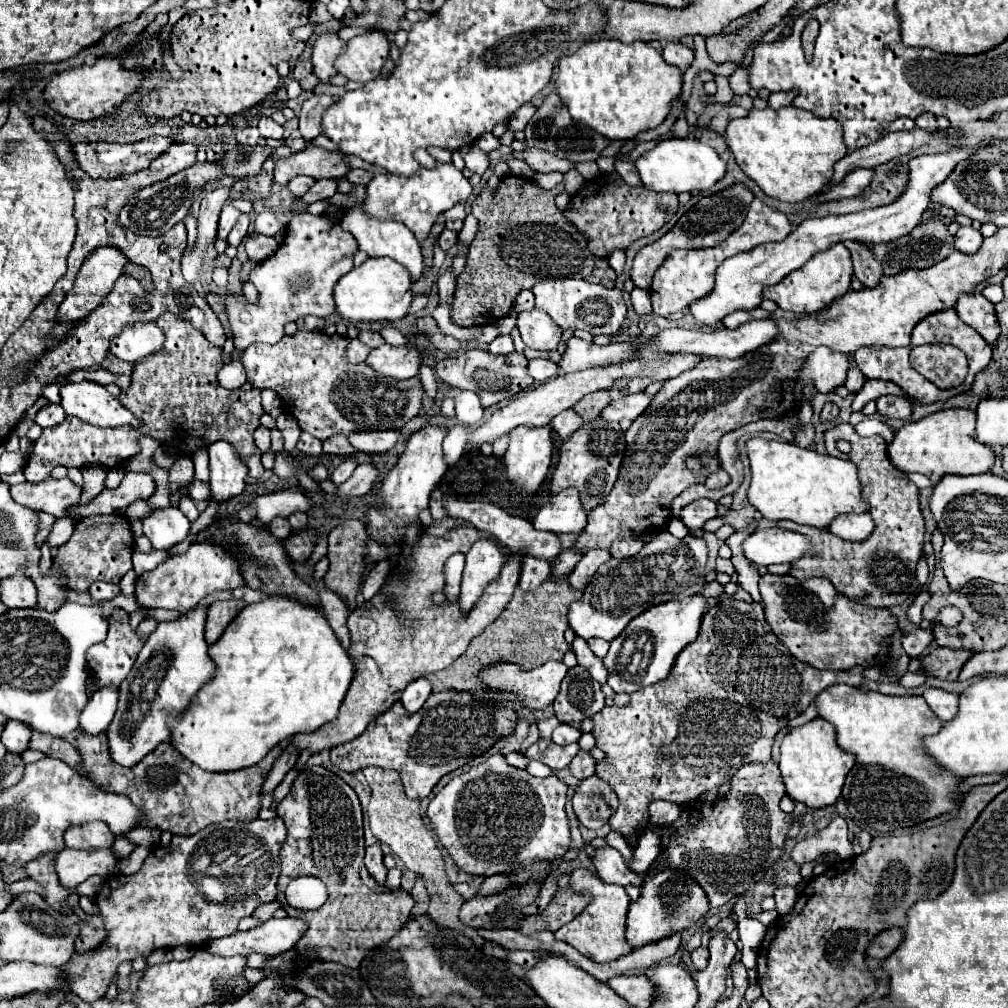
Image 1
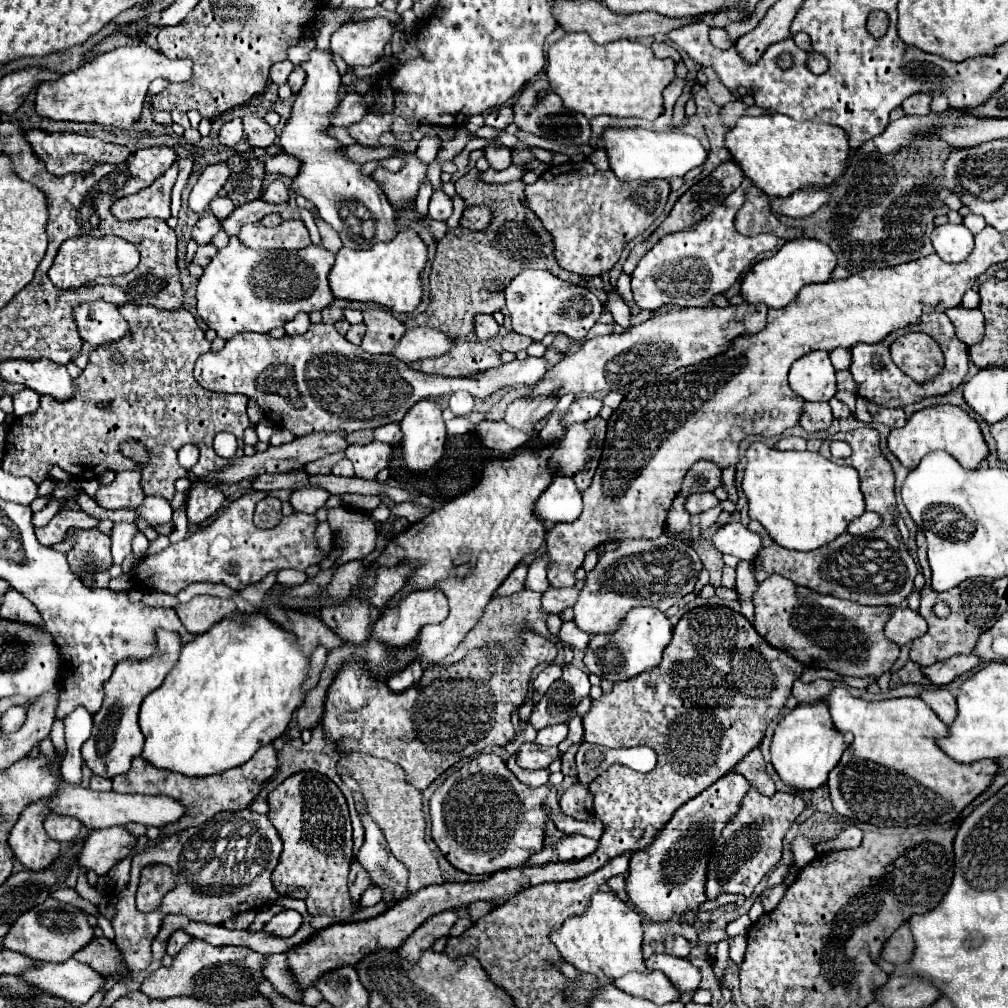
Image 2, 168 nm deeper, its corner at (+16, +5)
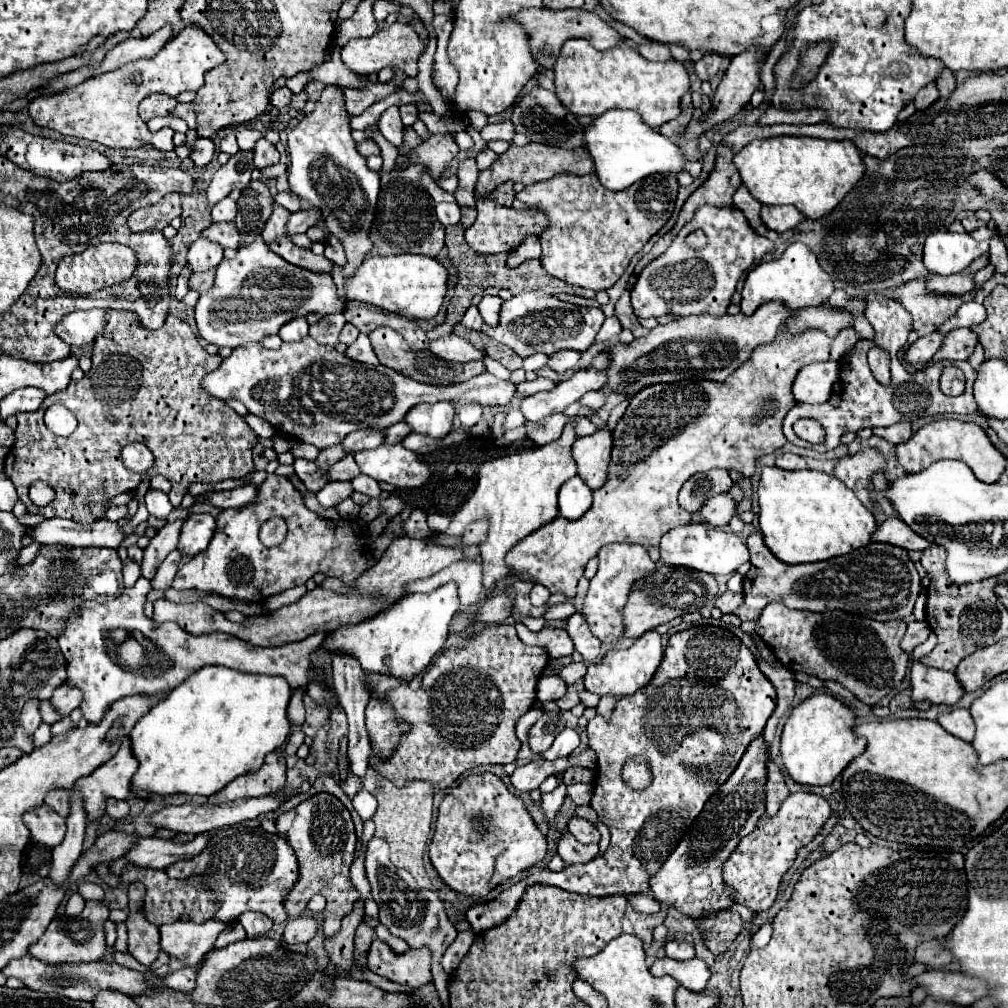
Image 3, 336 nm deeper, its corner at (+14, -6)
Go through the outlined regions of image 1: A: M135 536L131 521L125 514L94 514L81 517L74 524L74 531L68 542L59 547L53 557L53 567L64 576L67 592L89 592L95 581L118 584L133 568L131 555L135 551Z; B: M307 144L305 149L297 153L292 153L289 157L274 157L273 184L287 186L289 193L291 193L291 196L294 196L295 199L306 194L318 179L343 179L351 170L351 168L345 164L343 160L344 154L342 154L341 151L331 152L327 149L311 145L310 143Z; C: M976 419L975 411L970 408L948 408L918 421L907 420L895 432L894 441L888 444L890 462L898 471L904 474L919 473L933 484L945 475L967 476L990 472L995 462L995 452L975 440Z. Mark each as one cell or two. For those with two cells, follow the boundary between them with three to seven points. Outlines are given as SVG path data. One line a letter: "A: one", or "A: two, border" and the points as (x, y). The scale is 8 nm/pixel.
A: one
B: two, border (317, 179), (310, 175), (297, 175), (287, 185)
C: one

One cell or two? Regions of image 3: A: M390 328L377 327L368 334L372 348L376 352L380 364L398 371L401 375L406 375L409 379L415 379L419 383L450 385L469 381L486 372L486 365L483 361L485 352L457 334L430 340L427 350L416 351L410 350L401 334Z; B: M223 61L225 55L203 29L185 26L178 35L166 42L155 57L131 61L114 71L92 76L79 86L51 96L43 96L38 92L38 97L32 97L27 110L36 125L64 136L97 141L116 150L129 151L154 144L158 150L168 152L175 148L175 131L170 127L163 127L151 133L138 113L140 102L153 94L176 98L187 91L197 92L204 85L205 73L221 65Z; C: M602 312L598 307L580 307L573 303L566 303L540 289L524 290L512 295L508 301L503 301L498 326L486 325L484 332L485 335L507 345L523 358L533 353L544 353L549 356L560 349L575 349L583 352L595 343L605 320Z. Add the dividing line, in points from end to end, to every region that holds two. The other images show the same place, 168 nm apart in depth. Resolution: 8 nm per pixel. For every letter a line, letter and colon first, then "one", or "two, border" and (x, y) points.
A: two, border (427, 350), (449, 362), (460, 363), (475, 358), (482, 360)
B: one
C: one

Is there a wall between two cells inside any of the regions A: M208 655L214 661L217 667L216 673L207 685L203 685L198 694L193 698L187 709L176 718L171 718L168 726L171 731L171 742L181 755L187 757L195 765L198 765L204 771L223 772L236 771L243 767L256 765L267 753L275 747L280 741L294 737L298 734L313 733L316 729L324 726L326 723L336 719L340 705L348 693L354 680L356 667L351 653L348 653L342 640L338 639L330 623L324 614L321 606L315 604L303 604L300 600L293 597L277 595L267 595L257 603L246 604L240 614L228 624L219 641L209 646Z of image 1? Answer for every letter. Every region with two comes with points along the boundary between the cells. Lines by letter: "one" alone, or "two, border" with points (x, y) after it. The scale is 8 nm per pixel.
A: one

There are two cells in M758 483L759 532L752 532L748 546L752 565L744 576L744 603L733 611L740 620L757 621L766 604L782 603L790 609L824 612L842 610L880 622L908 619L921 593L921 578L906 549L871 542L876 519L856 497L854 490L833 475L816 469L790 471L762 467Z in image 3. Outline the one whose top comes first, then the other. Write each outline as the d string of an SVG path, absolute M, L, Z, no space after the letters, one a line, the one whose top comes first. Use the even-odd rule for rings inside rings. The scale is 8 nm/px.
M762 467L758 483L758 502L760 513L759 532L764 544L774 556L783 563L797 565L825 561L838 555L845 555L852 550L864 547L871 542L871 536L877 527L876 519L856 497L854 490L833 475L816 469L790 471L781 467Z
M752 532L745 545L748 546L752 565L750 571L744 576L743 593L744 603L733 611L733 615L740 620L757 621L758 616L762 614L766 604L782 603L790 609L809 610L812 612L824 612L833 610L842 610L852 614L869 617L880 622L891 621L894 619L908 619L912 615L914 603L921 593L921 578L919 577L914 563L910 560L906 549L896 547L882 542L870 542L864 547L852 550L845 555L838 555L825 561L814 563L801 563L797 565L789 565L776 558L772 551L764 544L761 532Z

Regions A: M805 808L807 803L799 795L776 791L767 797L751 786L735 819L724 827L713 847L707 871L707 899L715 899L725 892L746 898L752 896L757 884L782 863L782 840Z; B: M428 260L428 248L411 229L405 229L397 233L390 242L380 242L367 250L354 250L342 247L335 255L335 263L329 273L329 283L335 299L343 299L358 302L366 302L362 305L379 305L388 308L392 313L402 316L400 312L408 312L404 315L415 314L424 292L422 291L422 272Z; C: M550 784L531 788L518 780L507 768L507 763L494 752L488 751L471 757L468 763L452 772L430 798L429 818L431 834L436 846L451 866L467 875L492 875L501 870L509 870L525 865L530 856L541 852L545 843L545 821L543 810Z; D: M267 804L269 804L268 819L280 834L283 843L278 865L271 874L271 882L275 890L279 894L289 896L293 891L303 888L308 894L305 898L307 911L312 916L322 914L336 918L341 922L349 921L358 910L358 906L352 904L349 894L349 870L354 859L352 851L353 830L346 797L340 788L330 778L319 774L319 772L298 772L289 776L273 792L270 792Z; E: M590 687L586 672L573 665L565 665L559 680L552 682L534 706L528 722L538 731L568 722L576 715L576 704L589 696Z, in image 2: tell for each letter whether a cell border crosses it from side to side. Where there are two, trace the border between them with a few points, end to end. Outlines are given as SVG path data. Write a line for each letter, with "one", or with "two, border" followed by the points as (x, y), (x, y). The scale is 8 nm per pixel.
A: one
B: one
C: one
D: one
E: one

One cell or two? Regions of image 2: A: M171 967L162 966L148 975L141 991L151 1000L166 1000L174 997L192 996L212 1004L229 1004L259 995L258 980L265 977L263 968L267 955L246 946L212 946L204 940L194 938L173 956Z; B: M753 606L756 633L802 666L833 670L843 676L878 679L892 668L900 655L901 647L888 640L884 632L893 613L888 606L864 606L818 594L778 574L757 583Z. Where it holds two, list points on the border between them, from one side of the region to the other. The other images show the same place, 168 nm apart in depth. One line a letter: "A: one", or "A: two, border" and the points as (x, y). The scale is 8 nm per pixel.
A: one
B: one

